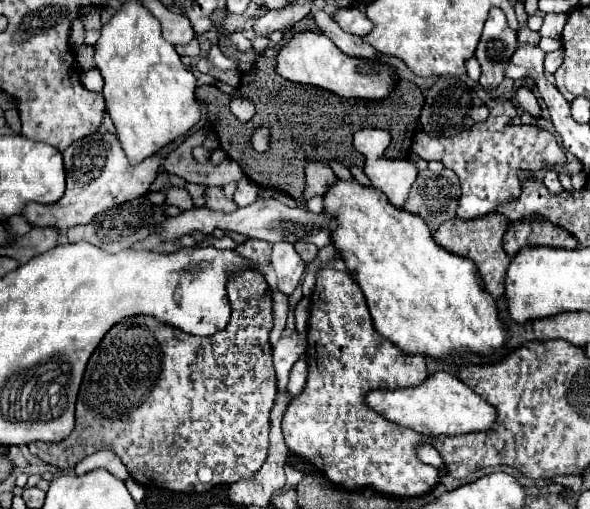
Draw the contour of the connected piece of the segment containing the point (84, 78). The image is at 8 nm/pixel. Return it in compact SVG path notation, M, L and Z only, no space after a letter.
M89 69L89 71L81 73L81 83L85 89L89 89L93 93L101 93L101 89L103 89L103 77L97 69Z

